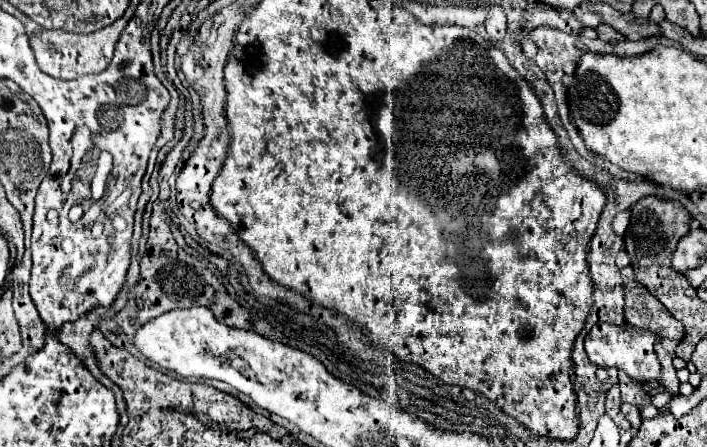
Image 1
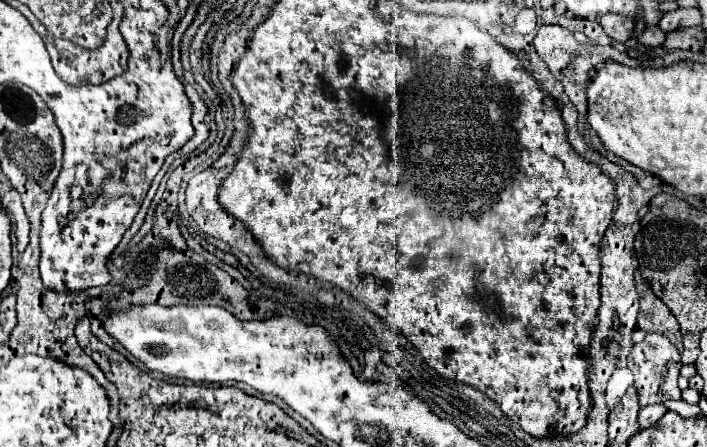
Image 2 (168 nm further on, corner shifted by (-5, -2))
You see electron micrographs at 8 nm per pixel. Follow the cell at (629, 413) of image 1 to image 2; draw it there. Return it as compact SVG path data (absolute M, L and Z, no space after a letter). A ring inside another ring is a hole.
M652 404L652 406L644 406L640 410L640 426L642 428L650 428L656 426L656 422L668 412L668 408L664 404Z

